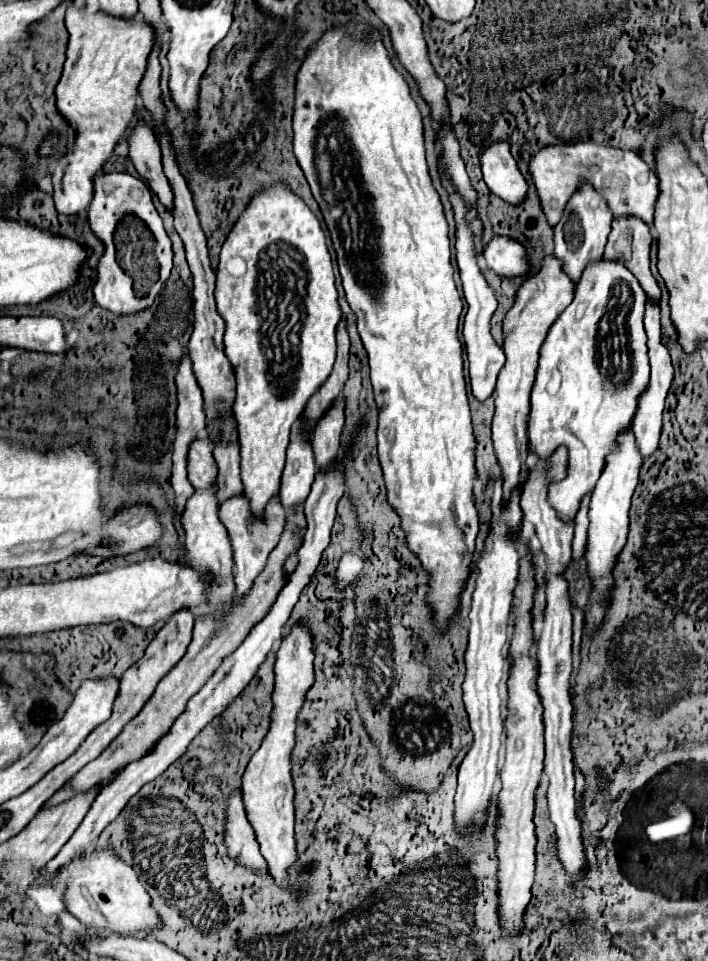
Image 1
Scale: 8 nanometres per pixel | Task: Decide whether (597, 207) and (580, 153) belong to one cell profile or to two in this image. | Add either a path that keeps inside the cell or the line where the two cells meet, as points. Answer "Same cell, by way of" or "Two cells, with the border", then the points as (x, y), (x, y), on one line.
Two cells, with the border (553, 227), (563, 219), (568, 203), (570, 203), (575, 192), (578, 192), (585, 184), (590, 184), (607, 201), (608, 211), (611, 211), (612, 219)

